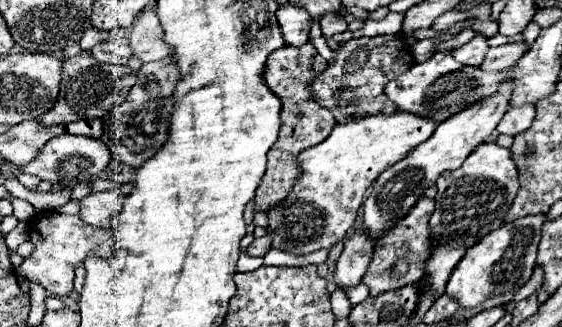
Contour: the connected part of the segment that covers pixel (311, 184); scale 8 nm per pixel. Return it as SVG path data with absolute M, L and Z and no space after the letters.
M396 112L390 116L376 114L376 116L352 120L346 124L338 124L328 136L328 140L324 140L324 144L318 144L316 148L308 148L300 154L304 176L294 186L288 200L280 204L280 208L274 208L272 212L268 212L268 224L270 224L268 232L272 234L272 246L292 254L310 254L316 250L330 250L352 228L358 216L358 208L364 200L366 188L386 168L404 160L404 156L408 156L416 148L416 144L422 144L424 140L428 140L434 134L436 126L438 124L434 120L426 120L422 116L414 116L408 112Z

